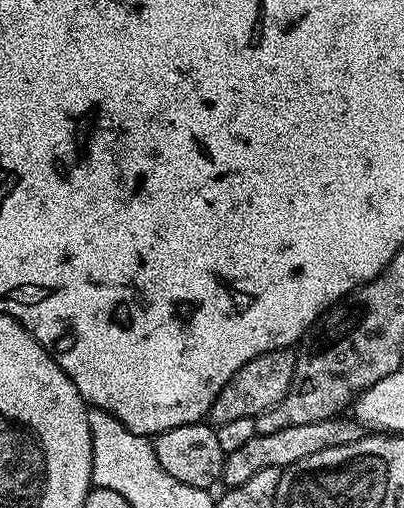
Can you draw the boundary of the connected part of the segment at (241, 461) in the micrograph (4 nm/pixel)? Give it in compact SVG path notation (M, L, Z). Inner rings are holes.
M337 415L318 423L302 423L302 427L286 427L283 431L274 431L274 435L257 433L254 439L248 440L244 446L238 447L238 451L225 456L223 484L228 487L241 485L246 483L246 479L250 479L250 475L258 475L258 471L266 471L266 467L274 467L283 471L289 465L298 463L298 459L306 459L306 455L314 455L317 451L326 451L326 447L342 447L346 443L354 443L359 441L361 436L362 426L360 422L346 415Z

